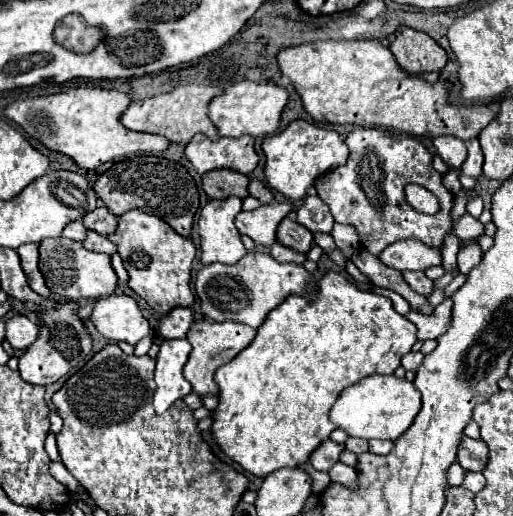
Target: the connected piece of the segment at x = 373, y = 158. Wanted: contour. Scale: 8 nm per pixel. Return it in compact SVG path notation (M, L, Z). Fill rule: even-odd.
M355 128L345 138L349 146L349 160L345 166L323 174L317 182L319 198L329 206L335 222L357 228L361 246L373 256L397 242L419 240L431 248L441 250L445 236L451 232L451 208L455 196L441 184L441 174L431 166L433 156L427 148L405 134L393 134L383 128ZM419 184L433 192L439 200L437 214L421 214L405 200L405 186Z

